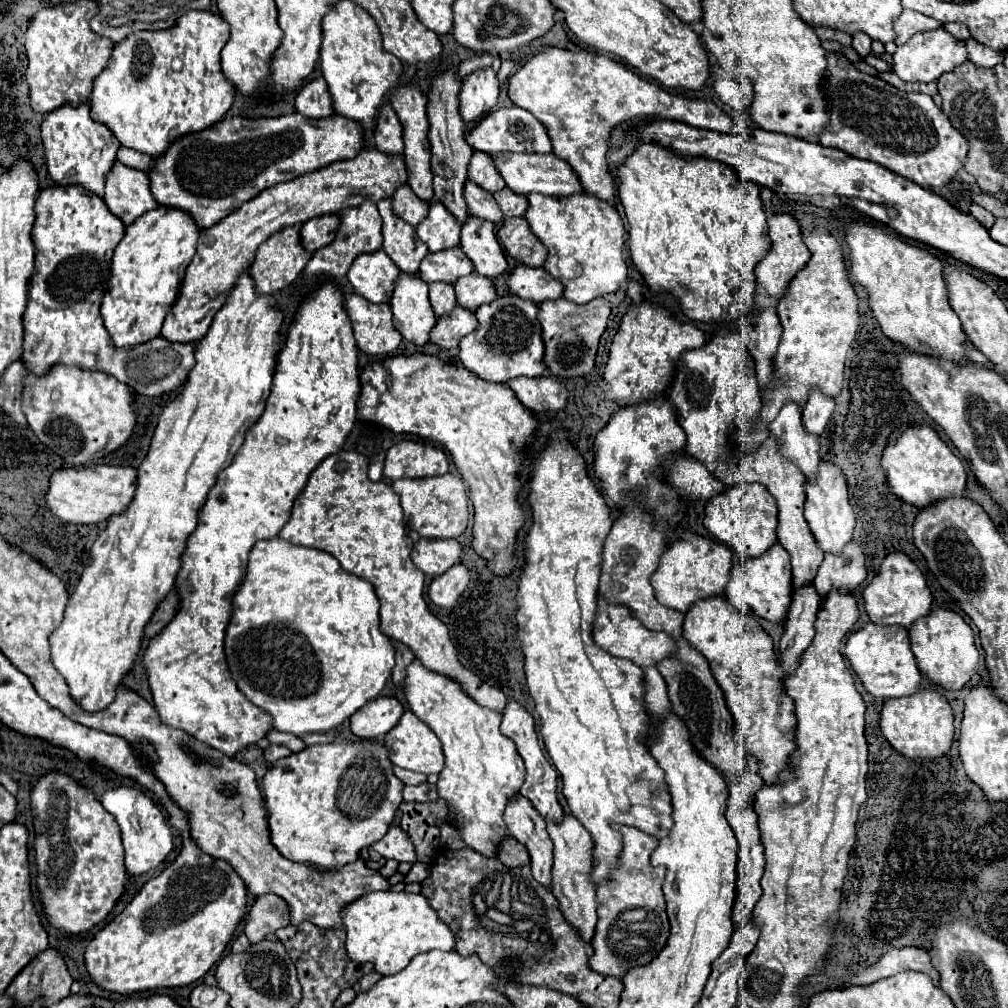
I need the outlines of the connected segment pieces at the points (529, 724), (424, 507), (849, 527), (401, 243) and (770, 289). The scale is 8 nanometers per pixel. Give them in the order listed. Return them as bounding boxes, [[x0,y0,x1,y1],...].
[[500,698,562,820],[392,472,468,538],[804,462,856,554],[378,198,428,274],[756,214,810,298]]

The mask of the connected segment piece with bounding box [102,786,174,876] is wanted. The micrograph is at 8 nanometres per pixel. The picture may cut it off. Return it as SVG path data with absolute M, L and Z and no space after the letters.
M128 786L108 790L102 796L102 806L110 814L114 814L116 822L122 828L122 842L124 842L124 850L126 850L124 862L126 862L126 870L130 876L138 876L138 874L158 868L164 862L164 858L172 852L172 848L174 848L172 830L166 824L164 814L156 808L152 798L148 798L142 790L128 788Z

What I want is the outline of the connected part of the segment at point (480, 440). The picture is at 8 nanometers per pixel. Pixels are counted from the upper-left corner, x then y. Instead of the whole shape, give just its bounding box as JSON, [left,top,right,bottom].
[358,354,536,574]

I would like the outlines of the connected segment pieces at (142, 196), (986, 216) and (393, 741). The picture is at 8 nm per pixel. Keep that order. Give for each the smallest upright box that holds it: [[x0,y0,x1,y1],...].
[[104,162,158,226],[970,204,996,230],[386,710,444,774]]

